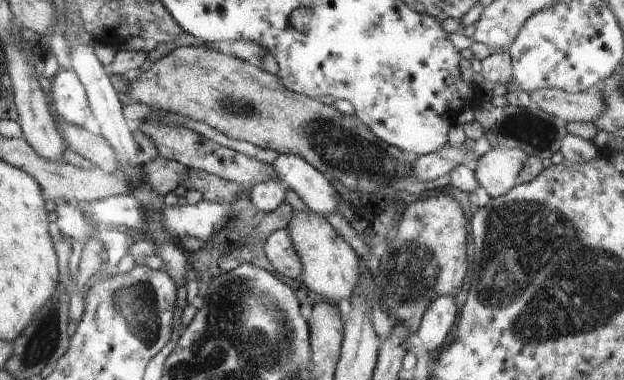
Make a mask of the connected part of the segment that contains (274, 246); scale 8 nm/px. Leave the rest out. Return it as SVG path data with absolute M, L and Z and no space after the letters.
M288 229L274 231L264 241L263 248L267 259L281 275L299 281L302 269Z

